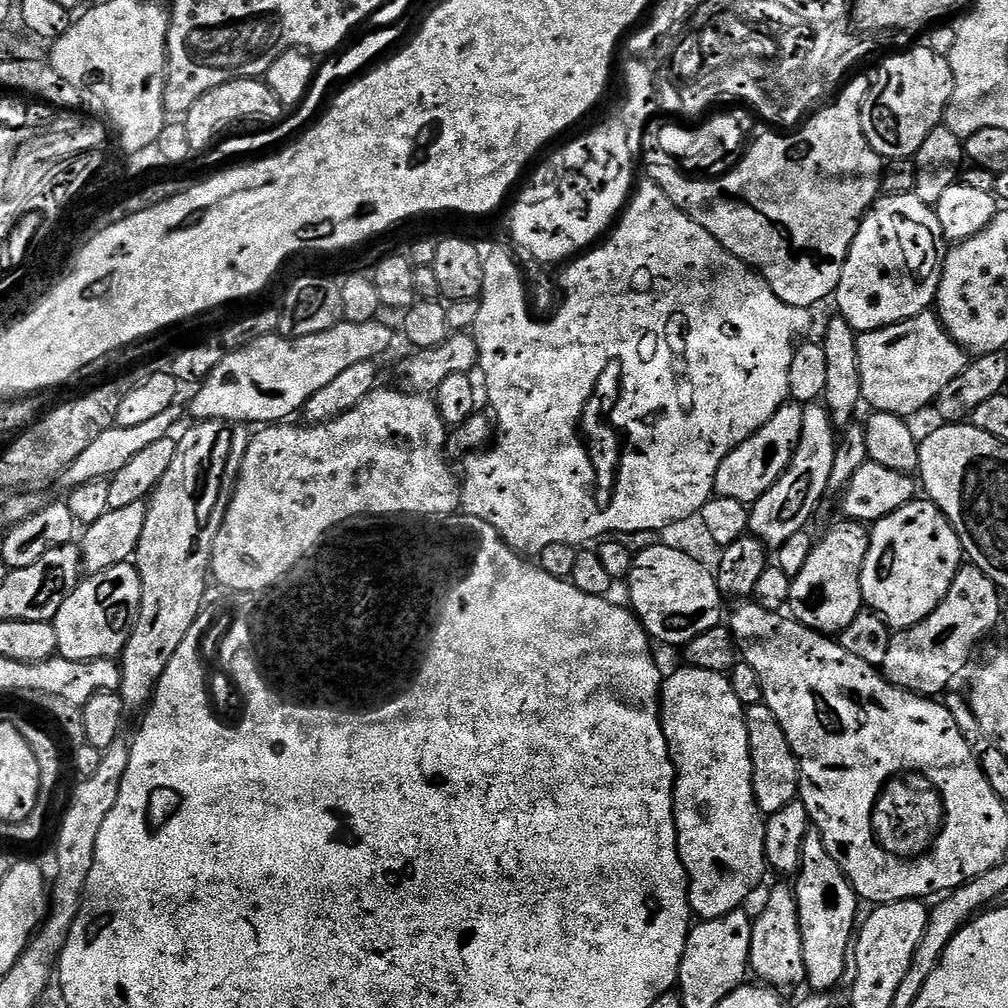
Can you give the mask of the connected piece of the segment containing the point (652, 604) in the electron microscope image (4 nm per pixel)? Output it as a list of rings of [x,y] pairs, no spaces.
[[[659,542],[633,555],[626,587],[632,599],[631,611],[636,613],[653,641],[686,646],[698,634],[721,627],[722,597],[714,572],[681,550],[672,550]]]

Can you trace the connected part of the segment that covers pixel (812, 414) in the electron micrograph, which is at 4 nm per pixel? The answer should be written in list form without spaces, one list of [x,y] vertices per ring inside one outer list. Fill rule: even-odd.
[[[823,403],[803,405],[802,434],[798,438],[798,446],[794,450],[794,458],[790,466],[751,505],[748,517],[748,527],[751,535],[757,536],[765,546],[775,550],[782,546],[794,534],[805,531],[809,527],[812,515],[820,504],[820,499],[825,499],[828,483],[830,482],[830,469],[834,467],[834,450],[838,439],[838,429],[832,425],[832,416],[828,413]]]

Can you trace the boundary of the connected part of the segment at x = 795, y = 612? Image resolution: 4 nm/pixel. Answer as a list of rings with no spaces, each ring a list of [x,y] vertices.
[[[840,518],[840,521],[825,534],[817,539],[810,550],[810,558],[806,558],[806,566],[797,576],[792,577],[790,586],[790,598],[788,599],[787,611],[792,619],[815,632],[825,634],[838,634],[854,622],[854,618],[865,607],[864,595],[862,594],[862,566],[866,562],[866,554],[870,550],[870,538],[872,533],[867,523],[858,520]]]

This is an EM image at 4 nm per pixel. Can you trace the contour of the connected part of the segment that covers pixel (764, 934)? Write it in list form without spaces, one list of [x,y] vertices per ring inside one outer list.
[[[791,887],[774,889],[769,894],[760,917],[757,915],[752,921],[750,972],[759,983],[774,988],[781,994],[788,994],[791,988],[803,985],[808,979],[806,962],[802,958],[802,930],[798,902]]]

